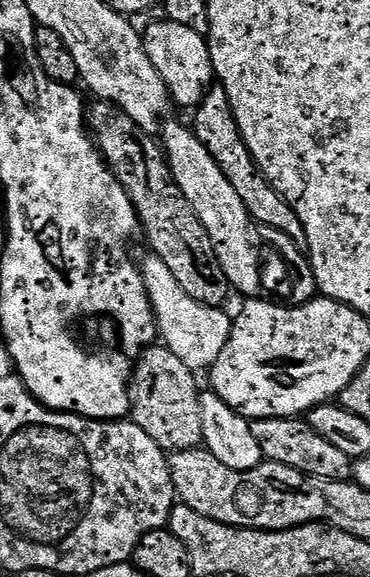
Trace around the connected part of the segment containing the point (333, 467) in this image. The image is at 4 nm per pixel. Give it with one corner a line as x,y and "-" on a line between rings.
262,418
251,421
254,438
258,438
258,446
262,450
264,460
282,466
294,466
294,470
302,470
306,474
314,474
331,480
352,480
354,462
342,450
338,450
322,438
309,426
307,419

